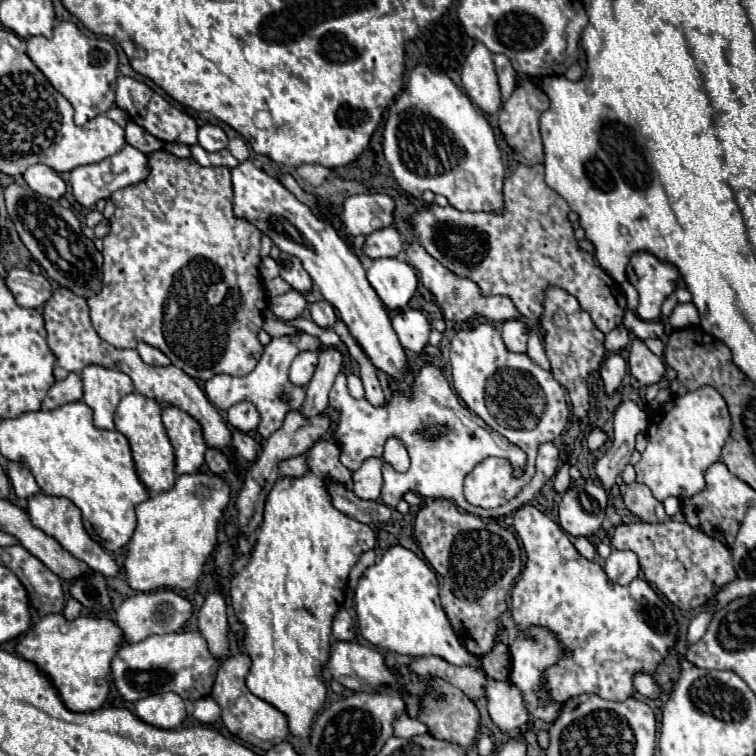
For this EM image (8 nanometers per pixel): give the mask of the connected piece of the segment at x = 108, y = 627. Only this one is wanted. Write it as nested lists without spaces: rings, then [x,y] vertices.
[[[48,614],[18,638],[16,650],[22,658],[38,664],[48,674],[64,704],[72,712],[92,712],[98,710],[108,698],[110,662],[122,644],[124,634],[108,616],[88,614],[66,620],[64,614]]]

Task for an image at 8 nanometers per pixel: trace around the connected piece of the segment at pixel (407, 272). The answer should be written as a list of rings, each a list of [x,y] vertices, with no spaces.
[[[396,258],[374,260],[366,274],[368,282],[388,310],[398,310],[406,306],[418,288],[414,268]]]

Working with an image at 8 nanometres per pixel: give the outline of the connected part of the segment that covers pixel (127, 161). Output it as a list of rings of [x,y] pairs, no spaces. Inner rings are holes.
[[[126,144],[120,152],[116,152],[116,154],[110,156],[110,158],[104,158],[102,162],[74,168],[74,170],[70,172],[70,184],[72,184],[74,198],[76,198],[82,206],[92,208],[100,198],[110,198],[112,192],[116,192],[116,190],[120,190],[120,188],[124,188],[124,186],[142,182],[142,180],[146,180],[146,176],[148,176],[146,154],[142,154],[140,150],[136,150],[136,148],[132,148],[132,146]]]

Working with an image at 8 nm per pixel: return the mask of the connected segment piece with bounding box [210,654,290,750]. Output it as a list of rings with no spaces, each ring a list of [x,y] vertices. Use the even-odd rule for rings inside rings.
[[[236,654],[230,656],[218,670],[216,674],[216,682],[212,686],[210,698],[222,708],[222,722],[224,726],[238,736],[240,740],[252,744],[258,750],[270,750],[272,746],[276,746],[278,742],[284,742],[288,738],[288,722],[286,716],[270,706],[268,702],[264,702],[258,696],[252,696],[252,692],[246,686],[246,674],[250,672],[250,656],[248,654]]]

